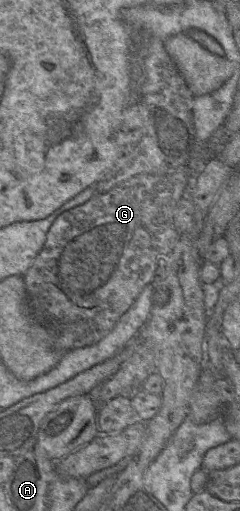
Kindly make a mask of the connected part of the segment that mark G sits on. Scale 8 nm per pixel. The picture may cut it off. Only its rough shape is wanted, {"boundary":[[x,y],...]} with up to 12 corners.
{"boundary":[[194,174],[60,214],[23,274],[67,352],[99,342],[181,233]]}

